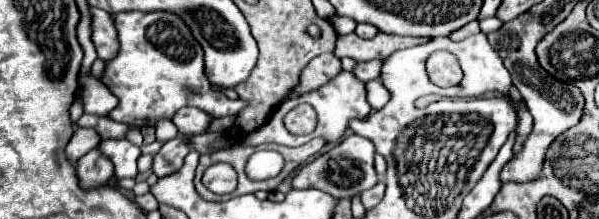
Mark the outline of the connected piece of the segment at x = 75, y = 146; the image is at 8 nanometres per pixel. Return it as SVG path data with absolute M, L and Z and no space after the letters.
M77 128L65 148L65 156L71 164L75 164L83 154L87 154L87 150L93 150L97 144L99 144L99 136L95 130Z

